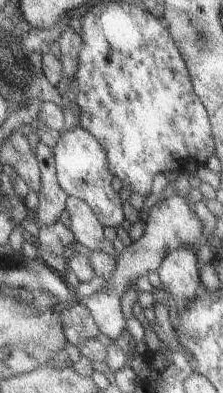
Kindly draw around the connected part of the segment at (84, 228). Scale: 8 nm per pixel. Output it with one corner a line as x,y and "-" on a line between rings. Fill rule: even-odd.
68,197
63,209
68,214
68,231
78,244
90,251
101,251
113,260
118,256
102,234
102,226
98,223
91,209
82,200

